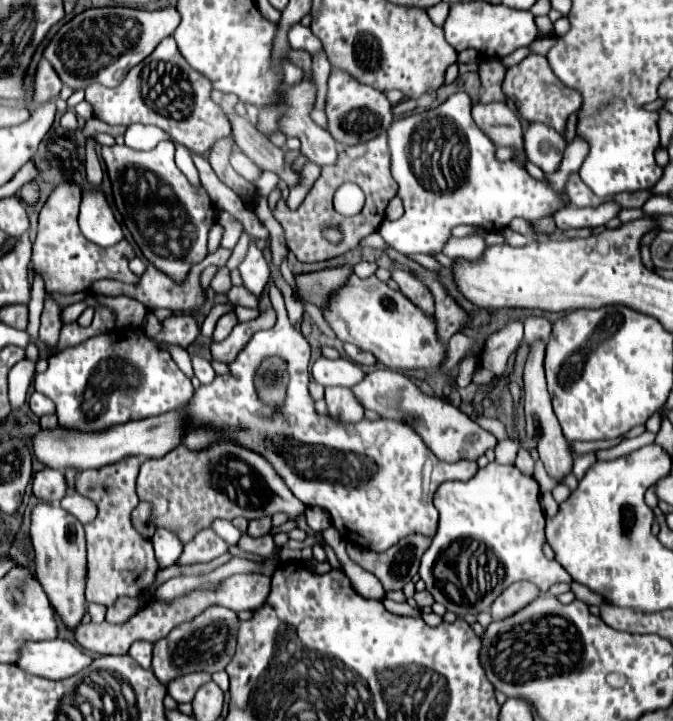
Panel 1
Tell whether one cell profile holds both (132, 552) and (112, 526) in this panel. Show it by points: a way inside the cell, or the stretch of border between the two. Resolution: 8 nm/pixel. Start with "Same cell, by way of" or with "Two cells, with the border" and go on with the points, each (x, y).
Same cell, by way of (127, 543)

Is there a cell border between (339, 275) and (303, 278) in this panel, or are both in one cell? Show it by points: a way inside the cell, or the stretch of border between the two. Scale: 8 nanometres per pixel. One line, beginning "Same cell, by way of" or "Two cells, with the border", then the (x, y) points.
Same cell, by way of (321, 277)

